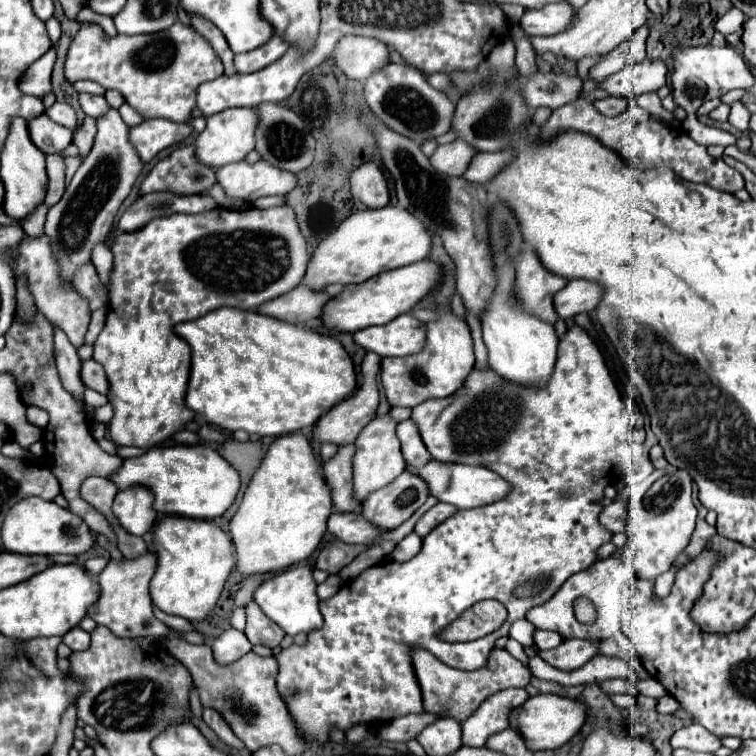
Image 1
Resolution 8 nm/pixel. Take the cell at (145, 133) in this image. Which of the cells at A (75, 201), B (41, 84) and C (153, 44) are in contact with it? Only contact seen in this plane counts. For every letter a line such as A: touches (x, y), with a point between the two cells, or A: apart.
A: touches (135, 147)
B: apart
C: touches (168, 119)

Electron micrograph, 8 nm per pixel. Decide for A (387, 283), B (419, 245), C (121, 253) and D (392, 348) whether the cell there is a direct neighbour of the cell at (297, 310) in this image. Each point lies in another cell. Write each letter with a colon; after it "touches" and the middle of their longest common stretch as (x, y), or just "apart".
A: touches (323, 306)
B: touches (310, 289)
C: touches (277, 296)
D: apart

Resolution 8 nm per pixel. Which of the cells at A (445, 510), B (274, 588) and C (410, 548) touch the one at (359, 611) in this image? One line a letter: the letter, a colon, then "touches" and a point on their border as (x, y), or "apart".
A: touches (440, 523)
B: touches (322, 616)
C: touches (411, 558)

